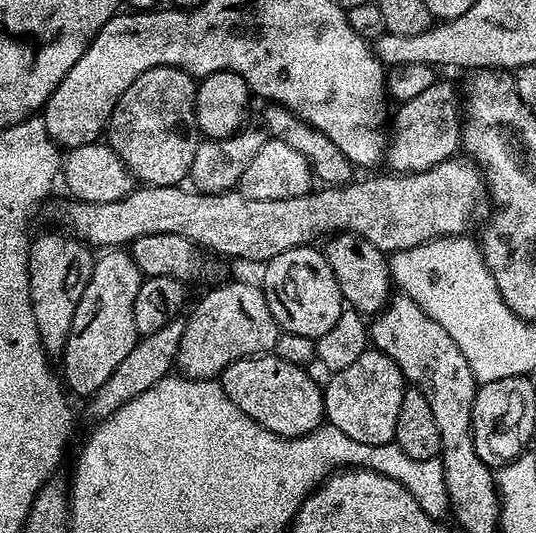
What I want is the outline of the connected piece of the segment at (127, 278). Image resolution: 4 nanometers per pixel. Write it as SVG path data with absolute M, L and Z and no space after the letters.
M108 249L101 255L104 256L101 259L99 256L92 264L92 272L88 282L84 284L84 292L74 309L70 333L62 352L62 358L64 358L63 382L69 392L72 390L74 394L84 395L83 397L92 396L104 384L106 377L110 377L110 373L114 373L114 369L118 369L118 365L122 365L126 353L130 353L130 349L134 349L138 338L134 321L135 298L138 297L138 289L142 282L138 265L135 264L129 252L124 249Z

